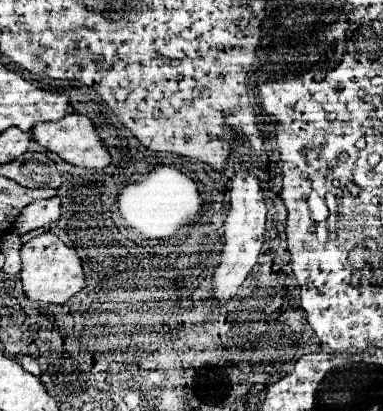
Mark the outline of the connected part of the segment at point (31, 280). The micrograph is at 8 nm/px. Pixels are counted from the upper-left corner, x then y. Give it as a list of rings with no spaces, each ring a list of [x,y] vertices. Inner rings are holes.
[[[43,233],[33,237],[21,247],[21,281],[23,281],[23,293],[31,301],[43,301],[43,303],[55,303],[61,305],[69,301],[75,293],[79,293],[85,287],[85,277],[81,269],[81,261],[75,253],[75,249],[67,247],[57,235]]]

